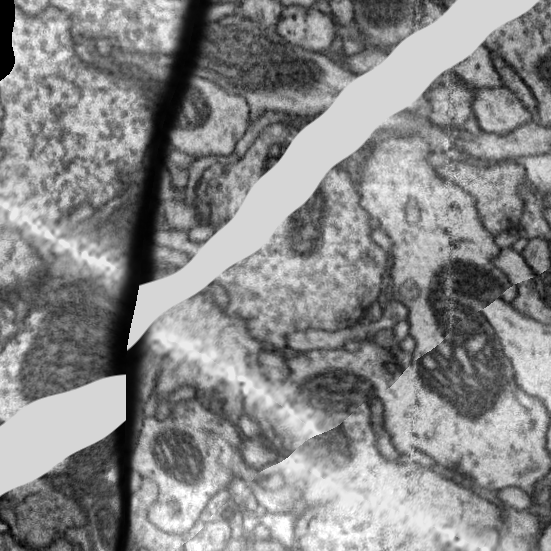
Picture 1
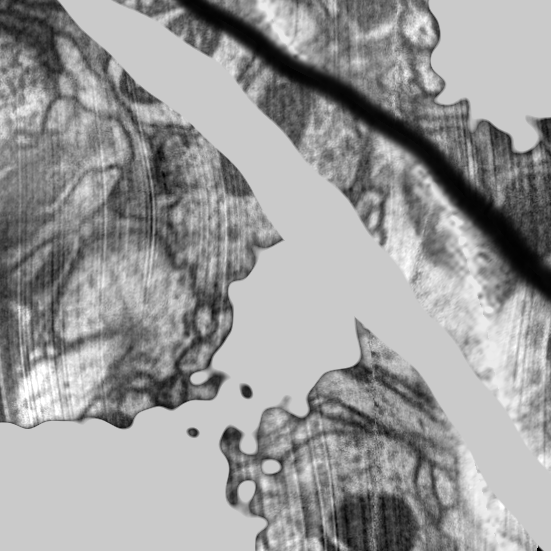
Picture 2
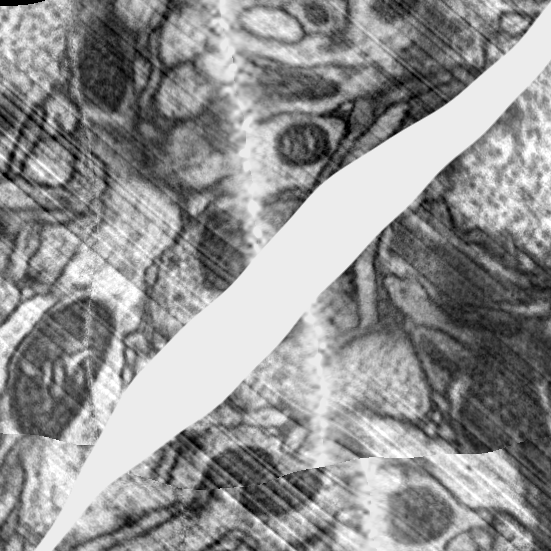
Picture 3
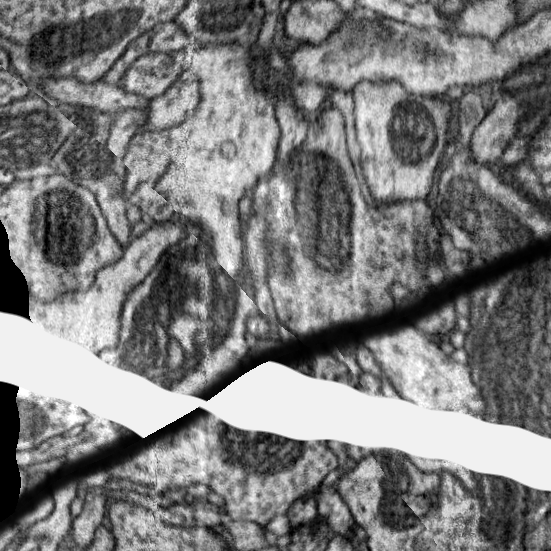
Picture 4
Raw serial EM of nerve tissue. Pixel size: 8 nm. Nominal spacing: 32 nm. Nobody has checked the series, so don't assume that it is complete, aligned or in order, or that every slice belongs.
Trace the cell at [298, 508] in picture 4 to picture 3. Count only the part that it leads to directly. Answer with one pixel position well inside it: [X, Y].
[316, 550]

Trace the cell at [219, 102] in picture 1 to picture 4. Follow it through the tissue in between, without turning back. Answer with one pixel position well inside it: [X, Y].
[399, 146]

